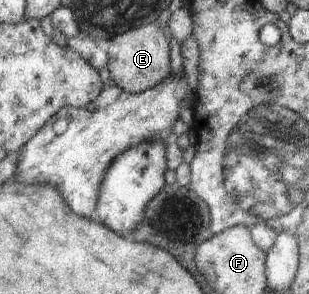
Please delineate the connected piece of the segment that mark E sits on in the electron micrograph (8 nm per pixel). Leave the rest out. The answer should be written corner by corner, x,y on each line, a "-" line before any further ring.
157,22
113,36
108,49
108,69
114,82
125,91
140,94
153,89
172,74
169,35

